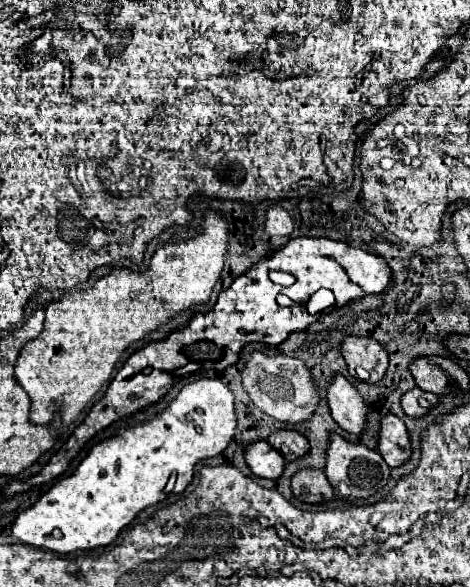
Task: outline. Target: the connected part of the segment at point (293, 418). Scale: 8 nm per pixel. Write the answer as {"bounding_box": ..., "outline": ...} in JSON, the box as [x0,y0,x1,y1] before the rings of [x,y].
{"bounding_box":[241,351,319,423],"outline":[[[253,351],[241,371],[241,379],[243,379],[243,389],[247,391],[249,399],[261,411],[275,417],[277,421],[303,423],[317,409],[319,393],[313,385],[311,373],[303,365],[303,361],[299,361],[295,357],[287,357],[283,353],[267,355],[263,351]]]}

